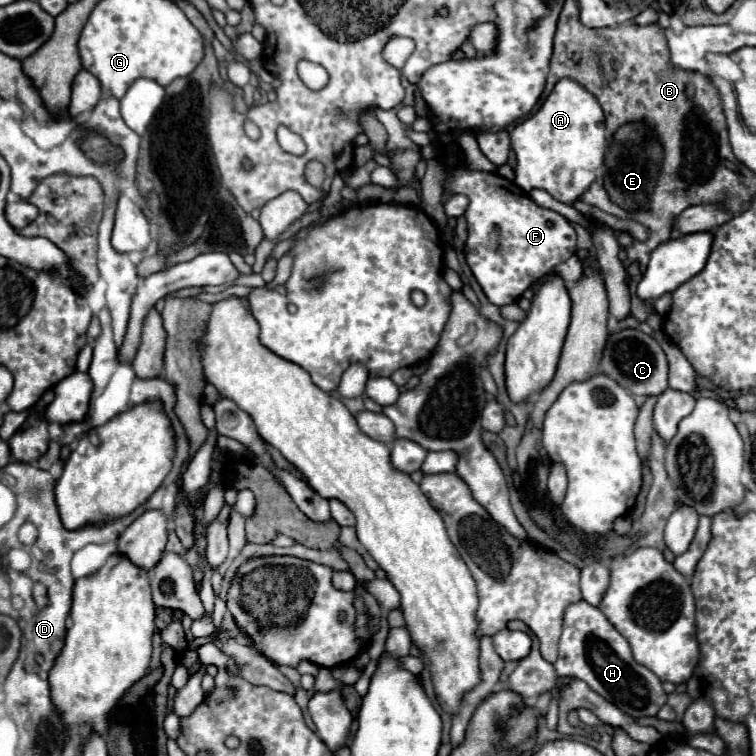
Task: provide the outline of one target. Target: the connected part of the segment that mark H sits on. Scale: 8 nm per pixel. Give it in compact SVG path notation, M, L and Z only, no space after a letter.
M583 599L565 609L563 633L559 639L559 659L553 663L553 667L559 677L581 677L593 691L635 719L655 717L667 701L667 693L663 691L659 677L633 659L627 639L597 607Z

